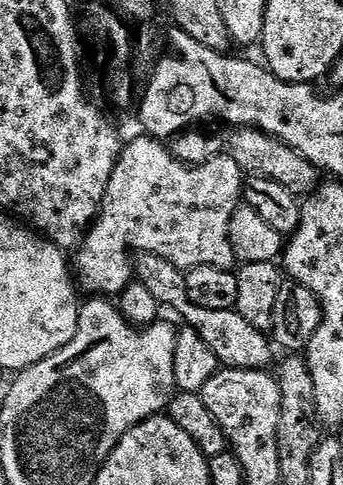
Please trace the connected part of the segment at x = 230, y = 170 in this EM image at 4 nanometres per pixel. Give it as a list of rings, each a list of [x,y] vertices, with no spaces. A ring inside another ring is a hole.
[[[140,134],[137,140],[132,140],[129,144],[127,141],[127,143],[123,145],[119,162],[114,166],[114,174],[110,174],[110,182],[106,186],[104,201],[100,204],[100,212],[97,214],[94,223],[92,223],[92,227],[89,228],[88,235],[85,236],[84,241],[82,241],[78,251],[75,253],[75,256],[77,256],[76,264],[74,260],[74,276],[78,281],[79,291],[81,293],[88,292],[84,294],[92,298],[119,297],[124,288],[134,280],[132,269],[133,257],[130,255],[131,252],[149,252],[150,254],[160,255],[162,258],[168,259],[174,266],[183,270],[197,268],[198,266],[206,266],[207,264],[213,264],[219,268],[227,268],[229,270],[235,269],[238,261],[234,254],[234,250],[230,246],[230,238],[228,235],[230,234],[230,218],[234,218],[234,210],[240,207],[242,203],[245,179],[246,175],[242,169],[239,168],[232,155],[229,154],[222,154],[210,162],[193,166],[191,164],[184,164],[181,160],[177,160],[161,141],[154,140],[147,134]]]

